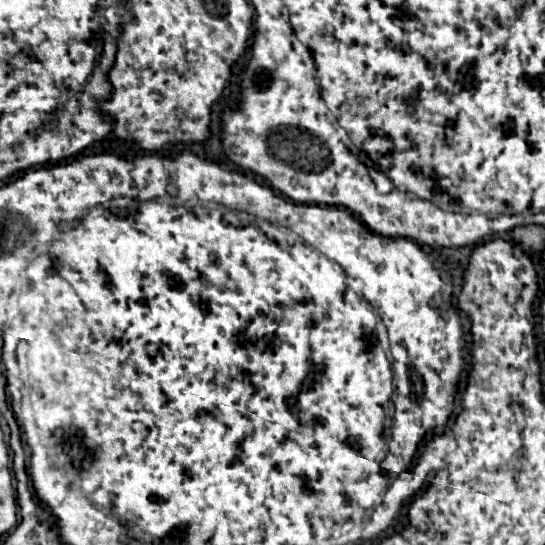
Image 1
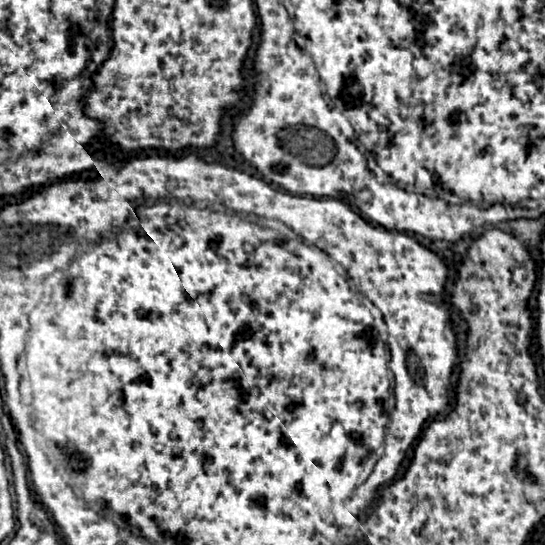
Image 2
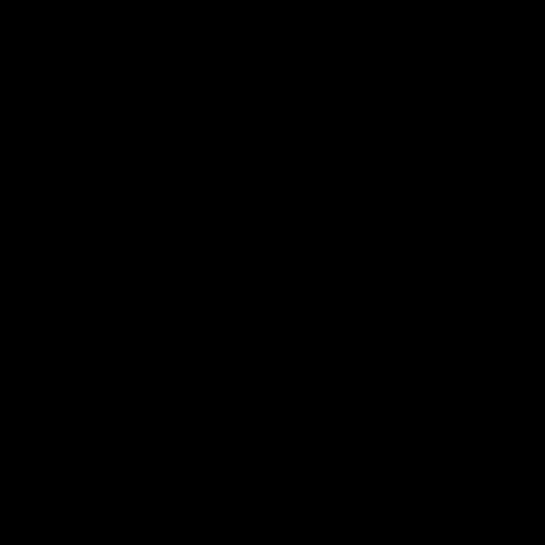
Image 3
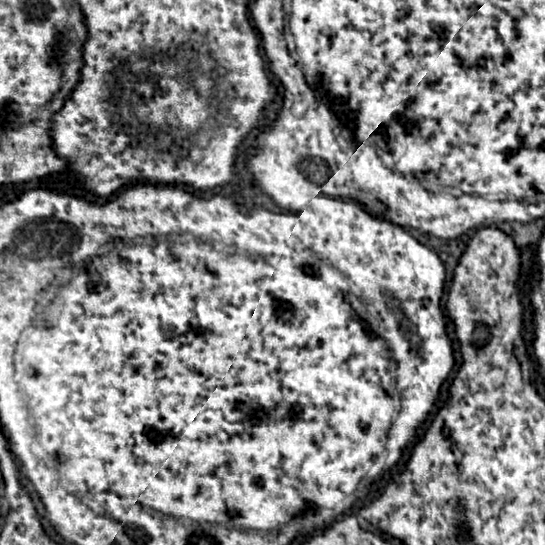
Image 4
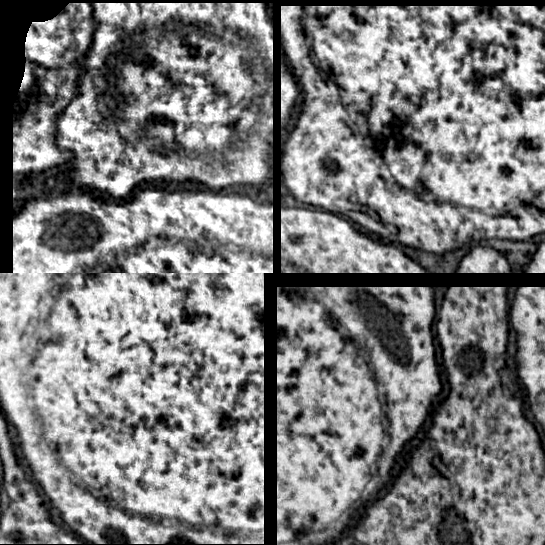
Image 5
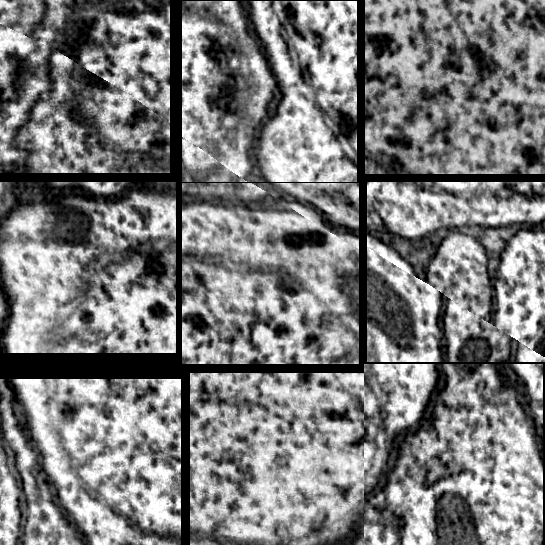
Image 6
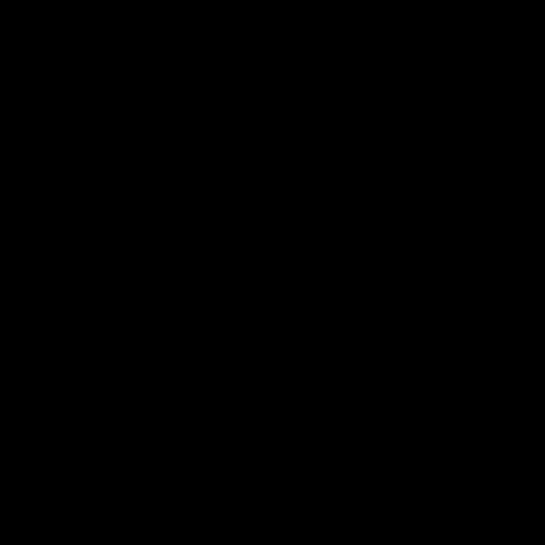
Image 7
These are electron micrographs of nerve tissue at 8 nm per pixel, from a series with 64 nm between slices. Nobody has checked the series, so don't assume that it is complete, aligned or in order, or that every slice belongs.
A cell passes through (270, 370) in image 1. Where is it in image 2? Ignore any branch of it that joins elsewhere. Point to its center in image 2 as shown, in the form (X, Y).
(207, 410)

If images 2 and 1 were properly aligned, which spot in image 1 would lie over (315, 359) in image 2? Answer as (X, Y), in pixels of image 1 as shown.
(311, 366)

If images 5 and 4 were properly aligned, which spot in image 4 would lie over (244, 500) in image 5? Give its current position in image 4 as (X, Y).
(260, 492)

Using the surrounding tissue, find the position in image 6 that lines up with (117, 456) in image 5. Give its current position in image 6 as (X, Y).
(137, 479)

